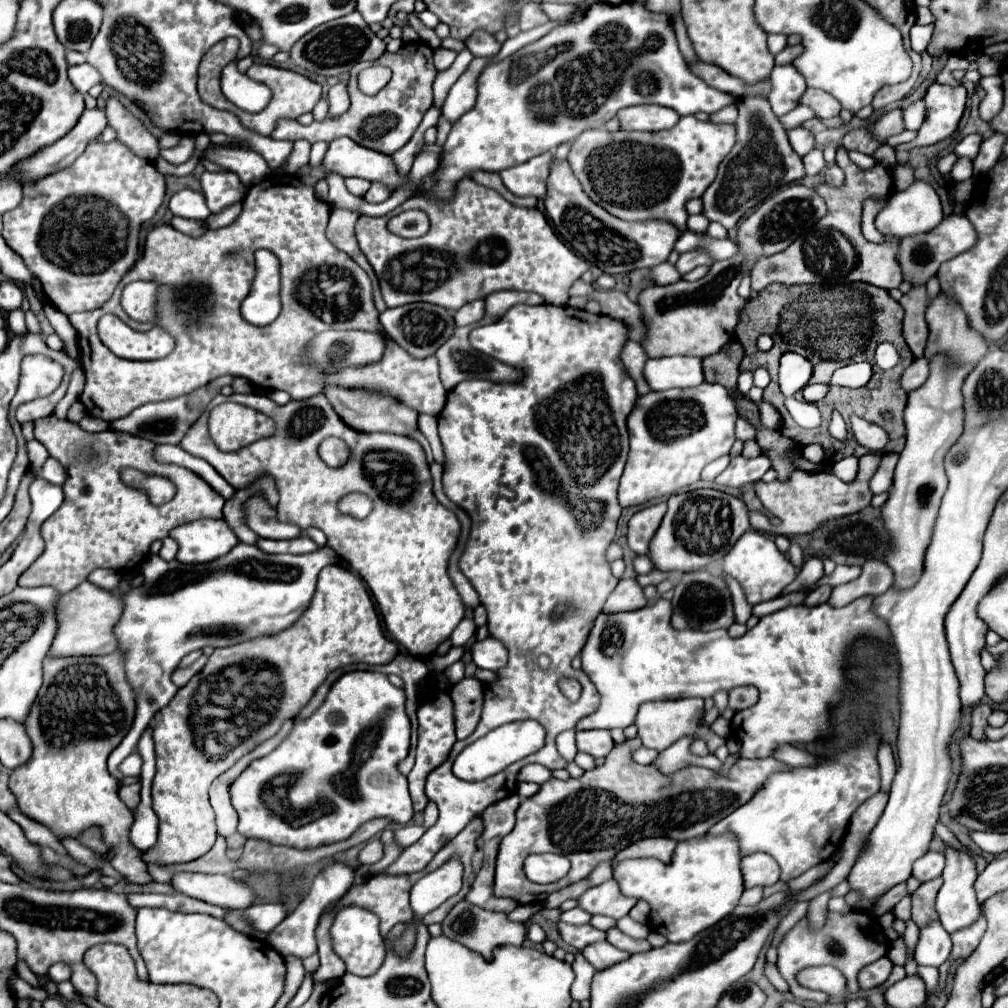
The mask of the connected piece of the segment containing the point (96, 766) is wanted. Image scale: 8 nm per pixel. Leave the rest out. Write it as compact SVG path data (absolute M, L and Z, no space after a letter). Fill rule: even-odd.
M113 652L109 656L47 656L43 662L43 686L27 714L25 726L33 742L33 754L27 764L15 768L9 778L9 788L17 796L19 810L45 824L53 830L57 838L73 836L79 832L99 826L103 828L103 838L109 846L117 848L117 856L111 860L111 866L119 870L129 882L149 884L153 878L147 872L147 864L139 858L127 836L133 824L133 812L117 796L117 780L107 772L107 752L117 748L117 744L127 736L133 718L135 718L135 690L125 678L125 660L123 652Z

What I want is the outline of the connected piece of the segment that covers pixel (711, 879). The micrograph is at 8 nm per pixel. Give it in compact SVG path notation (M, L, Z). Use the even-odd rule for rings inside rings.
M705 834L679 842L669 864L657 858L631 858L617 862L613 876L625 896L649 902L651 930L663 934L669 942L685 942L735 910L745 890L739 862L739 844L733 836Z

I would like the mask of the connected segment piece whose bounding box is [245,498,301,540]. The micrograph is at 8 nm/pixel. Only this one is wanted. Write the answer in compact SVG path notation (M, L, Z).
M257 498L249 500L245 506L245 512L247 512L245 520L247 520L249 528L261 538L287 540L287 538L301 536L301 528L297 524L277 520L275 510L267 508L267 504L263 504L263 500L257 500Z

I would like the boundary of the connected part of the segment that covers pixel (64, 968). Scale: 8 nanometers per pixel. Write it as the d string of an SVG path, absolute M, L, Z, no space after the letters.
M57 962L57 964L53 964L51 968L49 968L49 974L47 974L51 980L55 980L55 982L63 982L63 980L69 980L71 978L71 968L69 968L69 964L65 964L65 962Z

